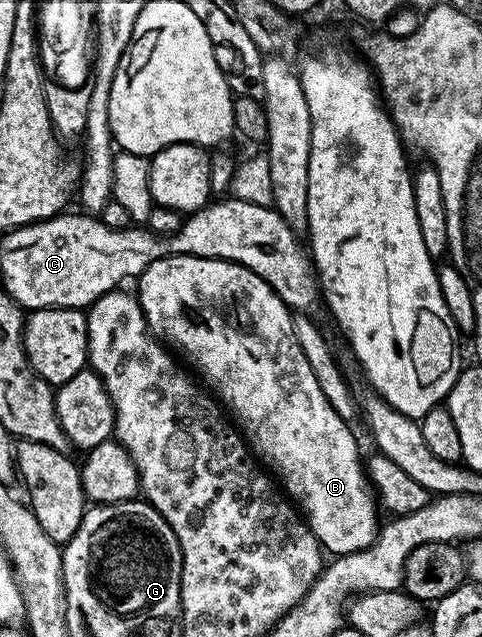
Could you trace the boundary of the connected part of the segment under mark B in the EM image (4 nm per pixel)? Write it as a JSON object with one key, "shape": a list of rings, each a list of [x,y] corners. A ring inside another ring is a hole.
{"shape":[[[166,256],[163,260],[155,262],[153,268],[146,268],[142,271],[141,276],[137,277],[137,284],[136,295],[142,307],[146,324],[151,332],[167,345],[175,344],[180,351],[187,352],[190,355],[191,362],[198,367],[199,373],[197,372],[197,375],[217,393],[221,403],[231,413],[234,411],[242,419],[243,425],[241,424],[241,427],[244,429],[244,436],[248,441],[249,447],[257,453],[261,463],[268,466],[271,473],[277,476],[278,472],[279,477],[277,476],[277,479],[284,485],[285,495],[300,509],[301,515],[306,523],[310,525],[312,534],[317,538],[318,543],[322,545],[323,549],[327,553],[334,552],[330,554],[339,557],[367,548],[376,539],[380,531],[380,519],[378,520],[380,508],[376,503],[373,491],[368,487],[364,471],[364,456],[358,453],[358,440],[354,437],[353,430],[350,429],[351,425],[347,421],[342,420],[340,414],[336,414],[336,410],[332,410],[328,398],[324,398],[324,390],[320,390],[320,382],[316,382],[316,374],[312,374],[312,366],[308,366],[308,358],[304,358],[304,350],[300,350],[300,342],[296,342],[294,316],[291,309],[287,308],[286,303],[271,290],[268,282],[261,280],[252,270],[248,270],[239,264],[234,264],[230,260],[209,260],[199,256]]]}

